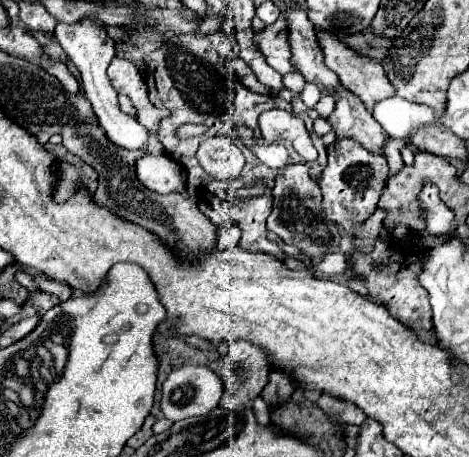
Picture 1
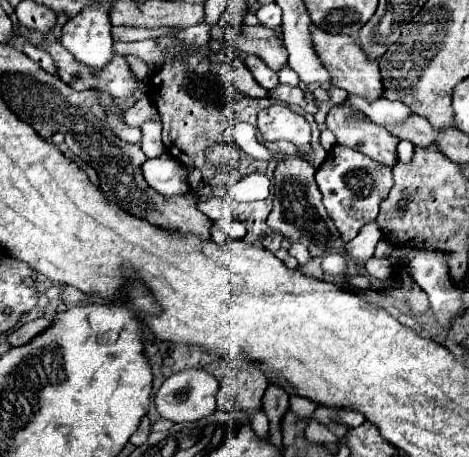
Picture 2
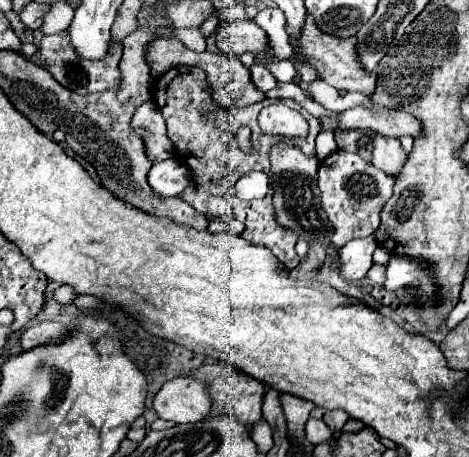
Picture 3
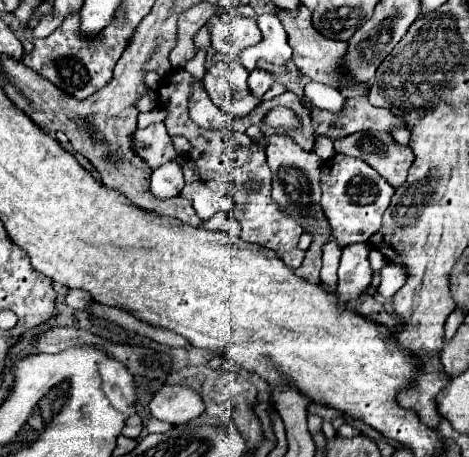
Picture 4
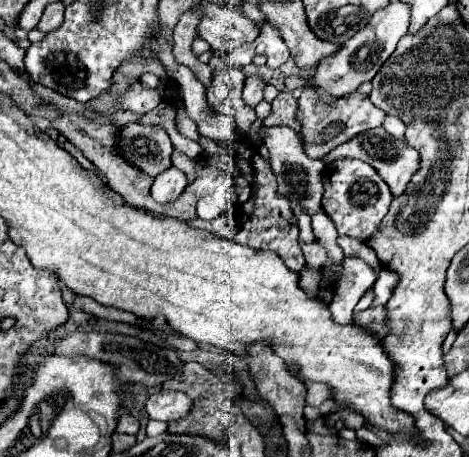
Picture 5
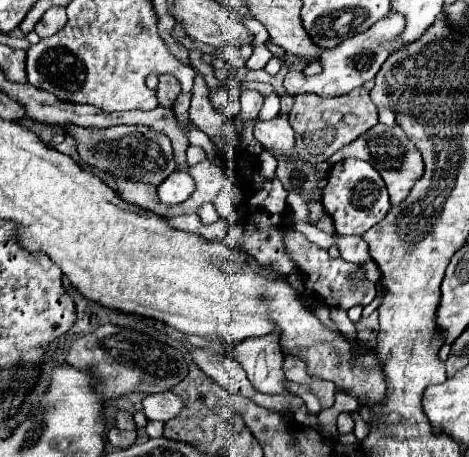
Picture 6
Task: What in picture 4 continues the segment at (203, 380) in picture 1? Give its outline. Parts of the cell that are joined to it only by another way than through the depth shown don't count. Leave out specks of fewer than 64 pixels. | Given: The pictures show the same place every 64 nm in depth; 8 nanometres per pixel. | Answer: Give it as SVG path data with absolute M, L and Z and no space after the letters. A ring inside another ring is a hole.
M162 386L148 404L152 418L170 422L174 426L186 424L188 420L204 412L204 402L200 394L184 386Z

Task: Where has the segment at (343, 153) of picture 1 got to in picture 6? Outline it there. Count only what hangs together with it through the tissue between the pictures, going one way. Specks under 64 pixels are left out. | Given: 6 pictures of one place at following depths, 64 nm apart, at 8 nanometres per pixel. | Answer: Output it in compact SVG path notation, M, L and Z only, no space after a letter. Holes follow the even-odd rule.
M348 158L332 166L328 174L328 186L324 188L322 204L332 218L336 232L342 236L362 236L366 230L376 226L390 210L384 180L368 162L356 158Z

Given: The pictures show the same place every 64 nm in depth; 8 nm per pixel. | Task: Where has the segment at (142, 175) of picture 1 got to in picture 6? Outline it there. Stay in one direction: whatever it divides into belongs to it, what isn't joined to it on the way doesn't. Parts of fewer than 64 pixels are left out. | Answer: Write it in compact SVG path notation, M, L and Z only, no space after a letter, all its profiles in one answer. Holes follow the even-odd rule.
M176 170L172 176L168 176L168 180L164 180L158 186L158 198L164 204L180 204L180 202L188 200L194 190L196 190L196 184L194 184L192 176L188 172Z

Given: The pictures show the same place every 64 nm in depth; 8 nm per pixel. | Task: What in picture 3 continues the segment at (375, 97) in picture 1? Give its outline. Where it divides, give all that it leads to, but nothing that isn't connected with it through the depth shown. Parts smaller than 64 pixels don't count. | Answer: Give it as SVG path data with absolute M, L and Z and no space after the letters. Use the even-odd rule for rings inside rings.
M306 14L306 22L304 22L304 28L300 30L300 36L292 42L294 46L294 54L300 56L304 62L308 62L316 72L318 72L318 78L324 80L326 84L334 86L336 90L346 90L346 92L362 92L366 96L372 94L372 88L376 88L376 74L370 74L370 72L362 72L360 68L360 62L356 60L356 50L354 50L354 44L356 44L356 38L336 38L336 36L328 36L328 34L322 34L312 16Z

